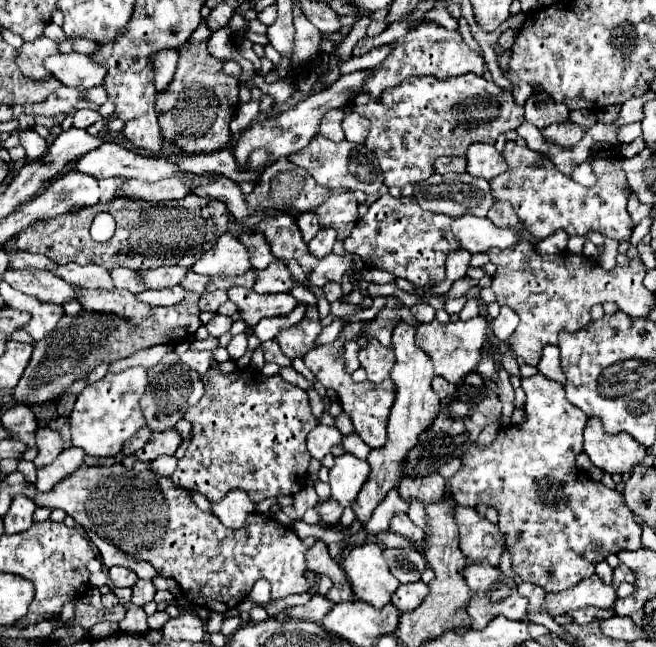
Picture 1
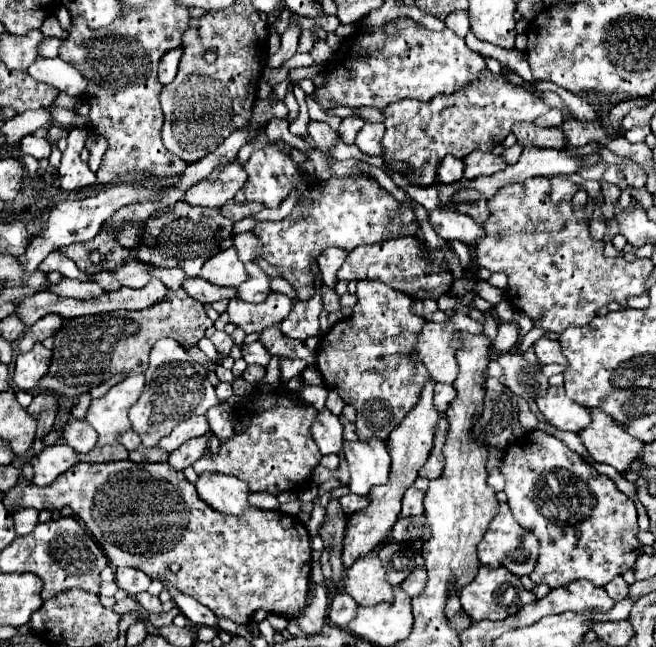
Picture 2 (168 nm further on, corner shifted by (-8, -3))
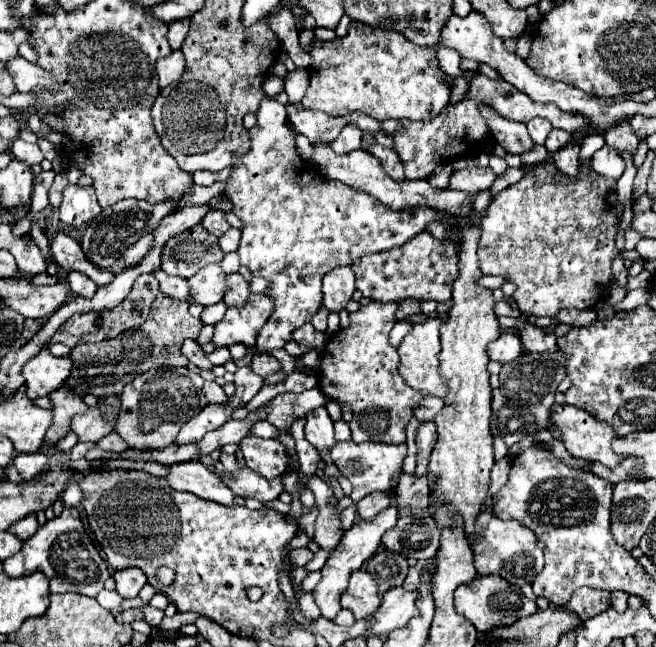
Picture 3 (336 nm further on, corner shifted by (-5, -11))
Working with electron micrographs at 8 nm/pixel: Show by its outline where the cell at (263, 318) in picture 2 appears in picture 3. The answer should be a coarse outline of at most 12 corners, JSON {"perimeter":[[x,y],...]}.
{"perimeter":[[251,295],[215,325],[213,345],[253,347],[273,303]]}

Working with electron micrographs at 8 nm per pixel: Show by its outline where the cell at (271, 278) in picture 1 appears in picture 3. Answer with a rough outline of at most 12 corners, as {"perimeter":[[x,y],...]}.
{"perimeter":[[239,273],[227,275],[225,305],[243,307],[249,283]]}

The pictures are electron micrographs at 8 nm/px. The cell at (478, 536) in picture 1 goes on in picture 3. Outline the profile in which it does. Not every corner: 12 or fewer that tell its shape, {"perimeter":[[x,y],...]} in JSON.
{"perimeter":[[489,511],[475,519],[475,569],[523,587],[543,543]]}

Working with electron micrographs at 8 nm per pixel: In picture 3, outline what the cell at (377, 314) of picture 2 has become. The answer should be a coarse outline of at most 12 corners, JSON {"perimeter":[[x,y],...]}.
{"perimeter":[[371,301],[323,349],[319,389],[351,403],[353,441],[403,443],[425,397]]}

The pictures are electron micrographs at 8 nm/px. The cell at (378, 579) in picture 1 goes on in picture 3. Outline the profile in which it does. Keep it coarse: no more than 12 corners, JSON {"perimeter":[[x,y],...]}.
{"perimeter":[[365,569],[351,575],[341,607],[355,619],[371,617],[381,605]]}

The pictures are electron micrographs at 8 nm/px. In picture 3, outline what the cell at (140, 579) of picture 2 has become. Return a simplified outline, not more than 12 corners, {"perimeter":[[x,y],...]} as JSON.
{"perimeter":[[137,567],[113,573],[125,599],[137,597],[147,577]]}

